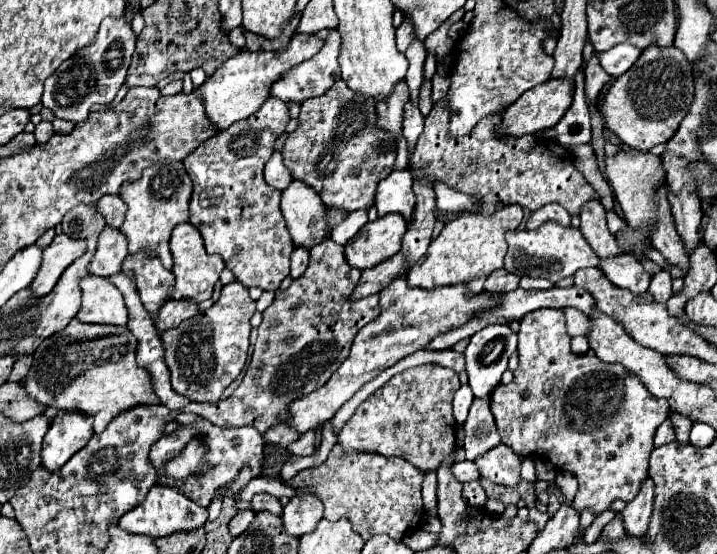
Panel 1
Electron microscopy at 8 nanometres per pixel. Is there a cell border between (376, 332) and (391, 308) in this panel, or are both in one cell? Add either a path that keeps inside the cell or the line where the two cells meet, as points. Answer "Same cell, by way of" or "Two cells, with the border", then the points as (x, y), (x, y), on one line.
Same cell, by way of (384, 321)

